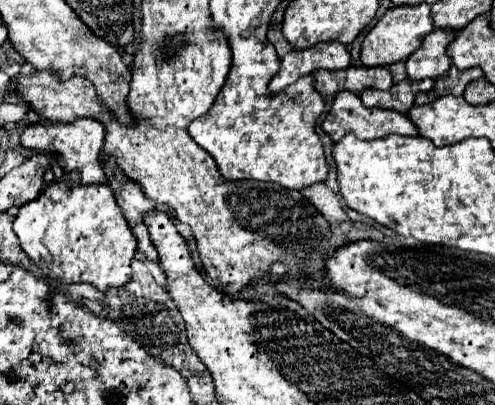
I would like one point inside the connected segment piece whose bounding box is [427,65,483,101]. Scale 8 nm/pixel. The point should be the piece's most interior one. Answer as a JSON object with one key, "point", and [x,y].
{"point":[455,81]}

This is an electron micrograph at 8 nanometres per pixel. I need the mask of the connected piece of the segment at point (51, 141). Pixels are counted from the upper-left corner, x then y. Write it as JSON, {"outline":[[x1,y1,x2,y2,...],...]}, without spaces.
{"outline":[[75,119,73,123,39,123,39,125,29,125,23,135,21,135,21,145,25,149,35,149,35,151,51,151,59,153,57,161,63,167,65,173,77,171,81,175,81,183,107,183,105,171,103,171,103,137,105,137,105,127,95,121,95,119]]}

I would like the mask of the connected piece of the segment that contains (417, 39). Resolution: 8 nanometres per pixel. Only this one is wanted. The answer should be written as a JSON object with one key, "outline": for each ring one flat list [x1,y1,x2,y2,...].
{"outline":[[429,5,393,7,367,33,367,37,361,45,361,61,367,67,377,67,377,65,385,67,385,65,397,63,397,61,405,61,413,51,419,49,423,37,429,31,433,31,433,19,431,19,431,7]]}

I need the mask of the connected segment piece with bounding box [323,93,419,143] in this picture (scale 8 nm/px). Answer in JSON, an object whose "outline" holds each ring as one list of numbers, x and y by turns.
{"outline":[[339,93,335,97,335,103,323,121,323,131,329,133,335,143,341,141,347,133,355,133,355,137,359,137,359,139,379,139,379,137,385,137,391,133,407,135,407,137,419,135,417,125,409,119,409,115,403,115,397,111,387,111,387,109,365,109,361,99,355,93]]}

